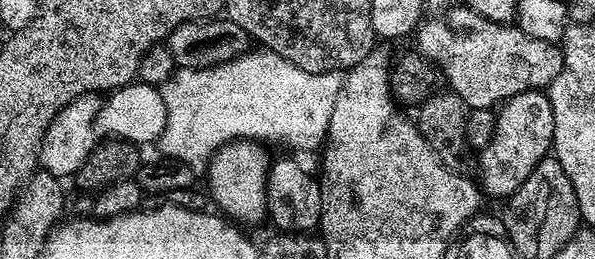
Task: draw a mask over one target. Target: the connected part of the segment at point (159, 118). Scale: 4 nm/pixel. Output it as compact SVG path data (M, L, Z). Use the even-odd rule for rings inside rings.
M134 81L127 87L118 87L108 93L80 95L54 117L41 142L39 163L44 170L58 177L76 176L87 157L106 139L124 139L126 143L157 143L165 122L166 106L160 90L150 83Z

